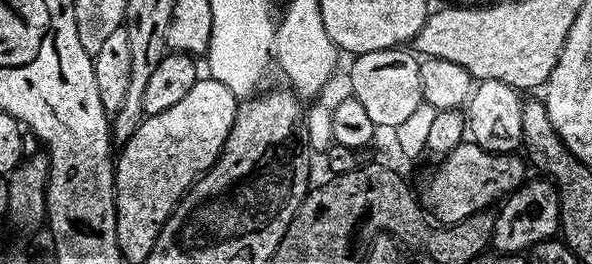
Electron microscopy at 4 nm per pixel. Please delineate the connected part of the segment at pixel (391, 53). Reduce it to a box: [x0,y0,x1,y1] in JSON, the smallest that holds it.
[348,48,422,127]

